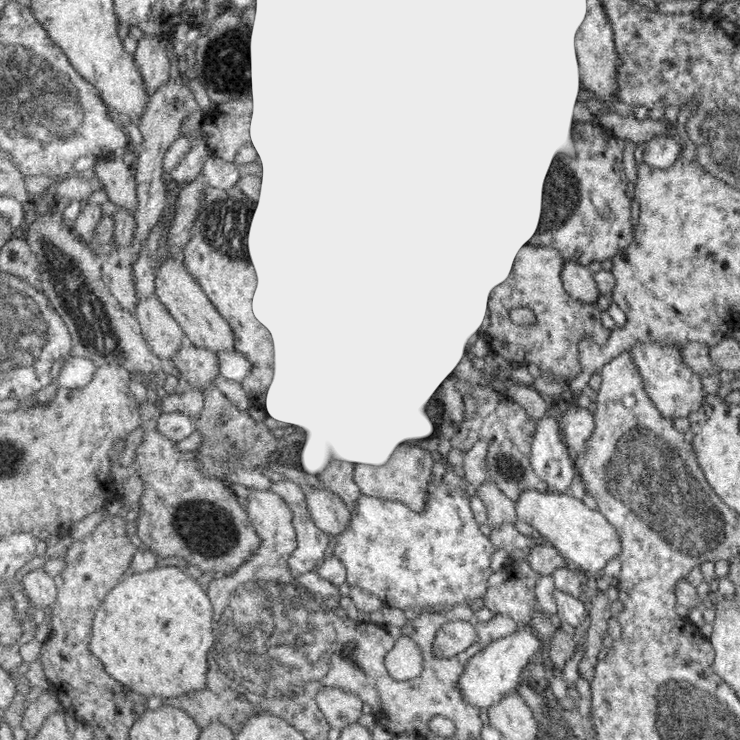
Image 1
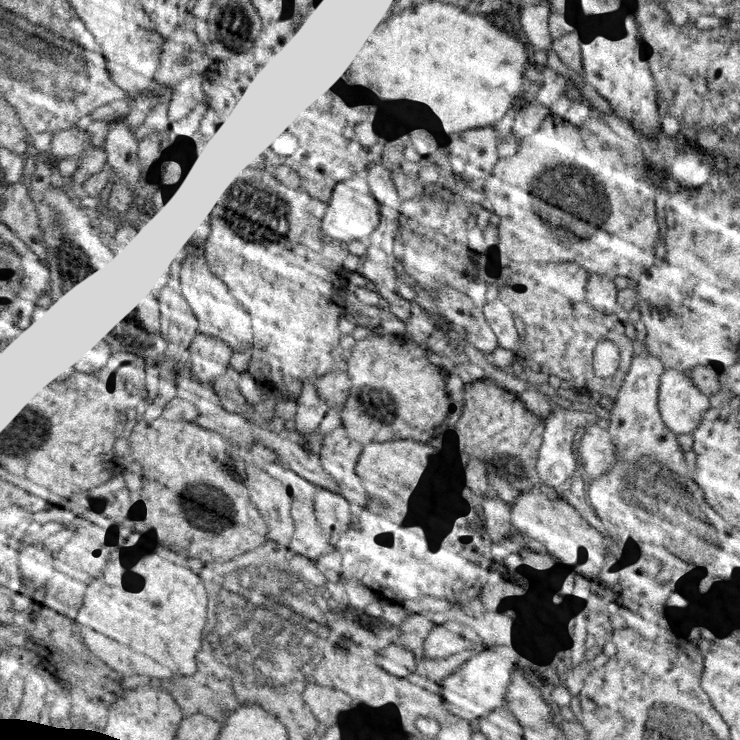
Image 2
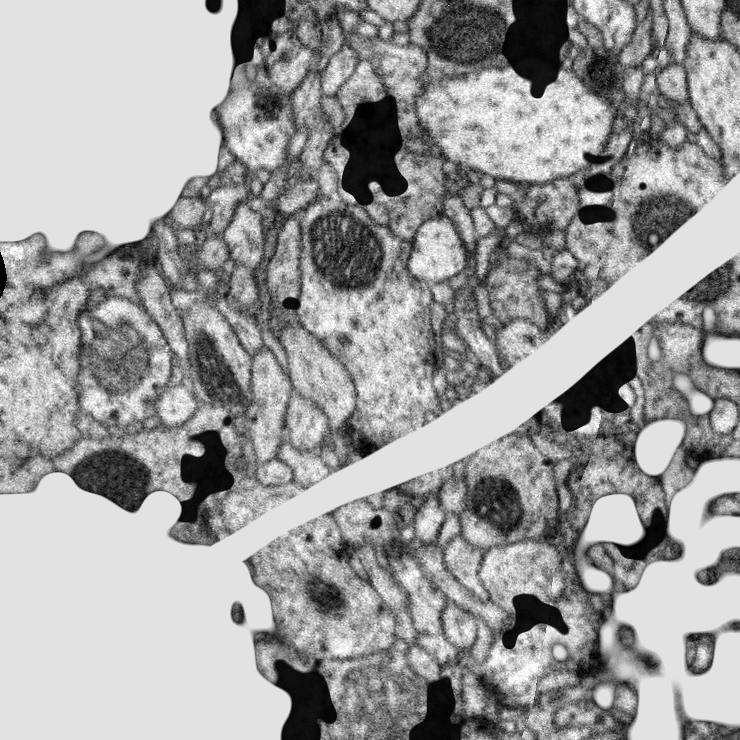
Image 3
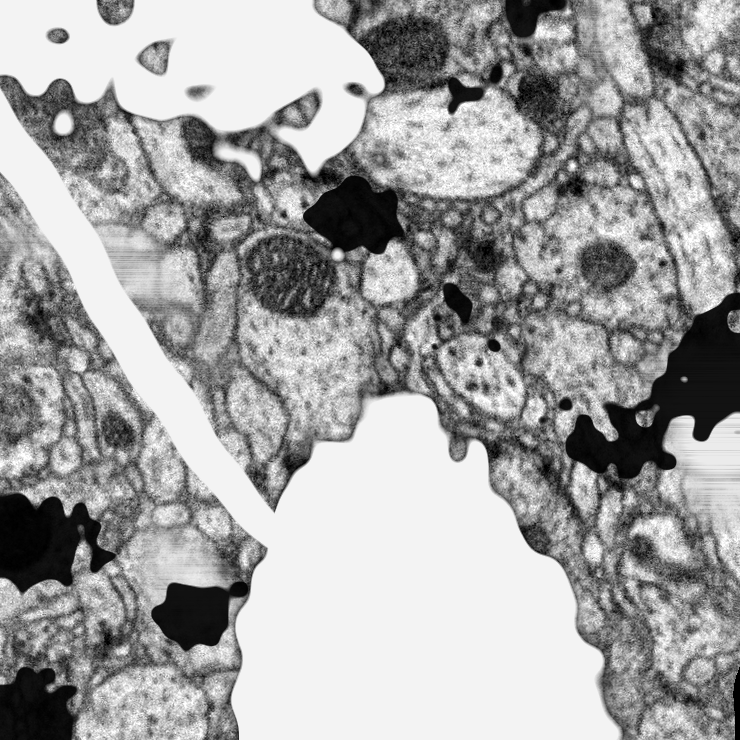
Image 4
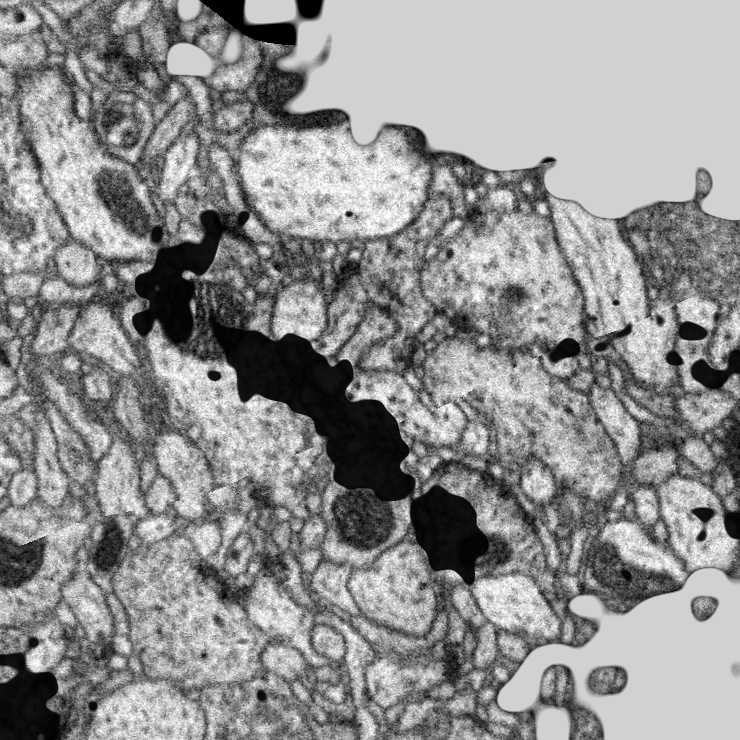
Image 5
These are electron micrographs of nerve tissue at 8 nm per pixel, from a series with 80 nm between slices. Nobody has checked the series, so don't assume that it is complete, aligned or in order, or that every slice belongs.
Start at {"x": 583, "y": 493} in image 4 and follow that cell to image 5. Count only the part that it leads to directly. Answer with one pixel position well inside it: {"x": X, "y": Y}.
{"x": 539, "y": 484}

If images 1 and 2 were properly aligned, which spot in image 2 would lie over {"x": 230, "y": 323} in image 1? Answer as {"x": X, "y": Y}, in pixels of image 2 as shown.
{"x": 242, "y": 305}

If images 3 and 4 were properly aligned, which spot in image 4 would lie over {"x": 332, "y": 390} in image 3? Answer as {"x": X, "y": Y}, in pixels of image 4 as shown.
{"x": 266, "y": 412}

